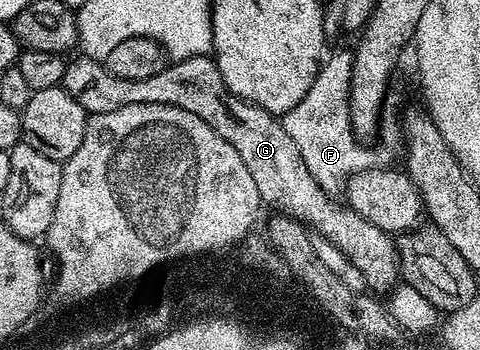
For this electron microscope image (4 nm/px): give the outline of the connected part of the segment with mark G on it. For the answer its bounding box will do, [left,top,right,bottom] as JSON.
[60,55,401,294]

